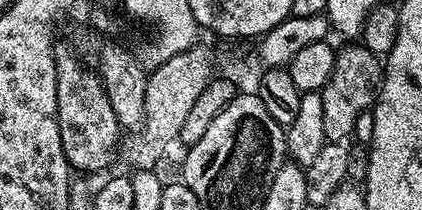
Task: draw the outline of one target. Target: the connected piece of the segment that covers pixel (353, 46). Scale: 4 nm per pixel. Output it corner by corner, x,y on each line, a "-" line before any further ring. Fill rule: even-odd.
347,43
335,55
333,75
329,75
329,83
321,90
322,122
325,125
326,140
331,143
343,143
354,134
357,118
374,106
379,96
379,86
383,83
384,62
380,54
369,51
361,43

